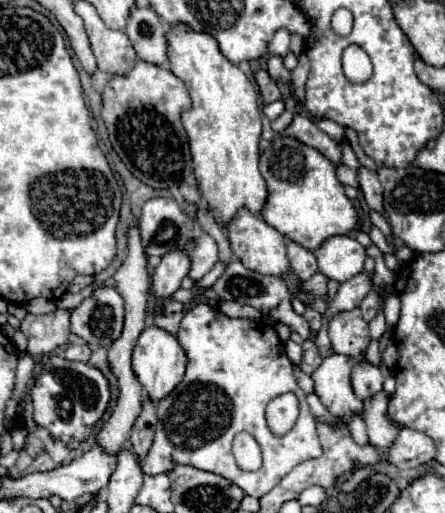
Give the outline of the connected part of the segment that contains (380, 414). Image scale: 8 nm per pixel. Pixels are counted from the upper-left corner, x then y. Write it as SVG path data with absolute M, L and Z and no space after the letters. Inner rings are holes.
M379 390L377 394L363 400L363 412L361 412L367 424L369 442L381 450L387 450L399 432L399 426L393 420L387 420L387 404L389 404L389 394L385 390Z

